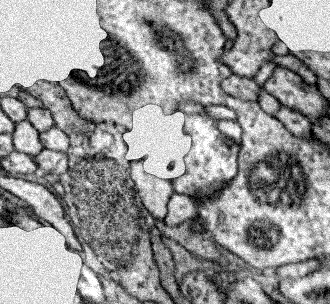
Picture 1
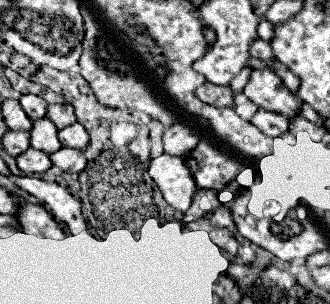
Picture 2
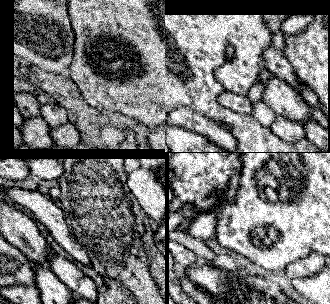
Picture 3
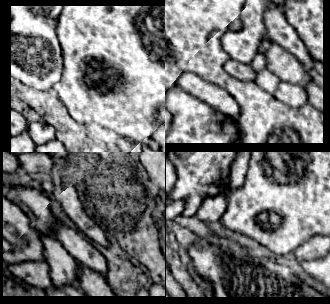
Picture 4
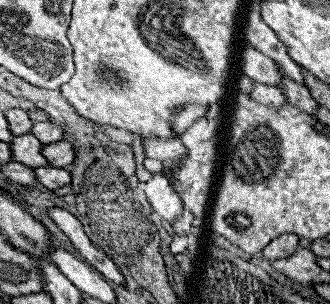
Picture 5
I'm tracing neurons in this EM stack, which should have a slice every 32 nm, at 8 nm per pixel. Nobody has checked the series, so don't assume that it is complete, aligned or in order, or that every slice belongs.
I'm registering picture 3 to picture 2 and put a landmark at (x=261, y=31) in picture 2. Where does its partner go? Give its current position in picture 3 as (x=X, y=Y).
(x=277, y=44)

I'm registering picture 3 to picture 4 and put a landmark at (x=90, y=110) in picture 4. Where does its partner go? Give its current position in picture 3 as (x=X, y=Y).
(x=102, y=92)

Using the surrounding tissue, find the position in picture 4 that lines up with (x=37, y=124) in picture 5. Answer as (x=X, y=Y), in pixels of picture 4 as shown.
(x=31, y=124)

